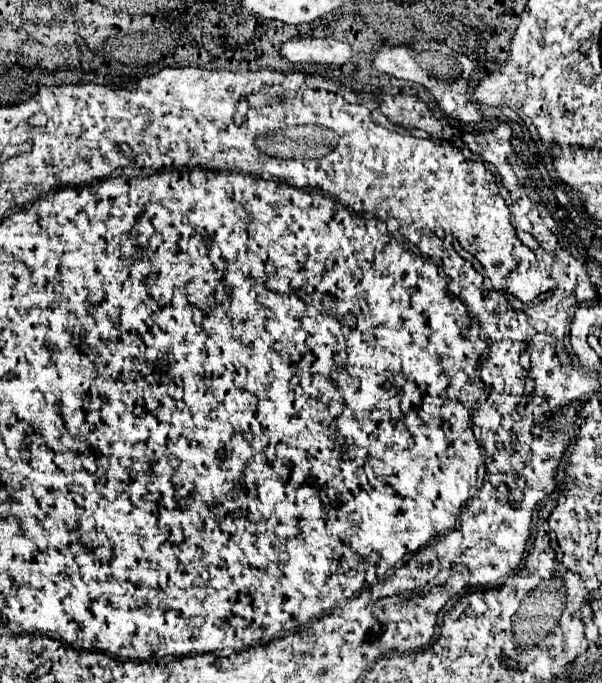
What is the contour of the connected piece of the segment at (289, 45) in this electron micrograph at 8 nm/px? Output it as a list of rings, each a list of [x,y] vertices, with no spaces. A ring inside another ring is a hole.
[[[290,39],[280,45],[280,55],[292,63],[334,63],[344,65],[350,61],[350,45],[334,39]]]

